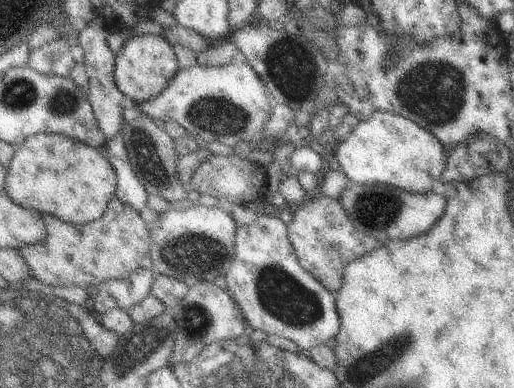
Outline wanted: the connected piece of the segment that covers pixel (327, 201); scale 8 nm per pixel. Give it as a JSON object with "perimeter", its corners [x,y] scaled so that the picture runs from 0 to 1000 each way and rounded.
{"perimeter":[[[607,500],[570,539],[570,564],[560,577],[560,601],[586,688],[648,755],[663,745],[669,693],[685,673],[726,652],[745,631],[687,585],[660,513],[619,500]]]}

